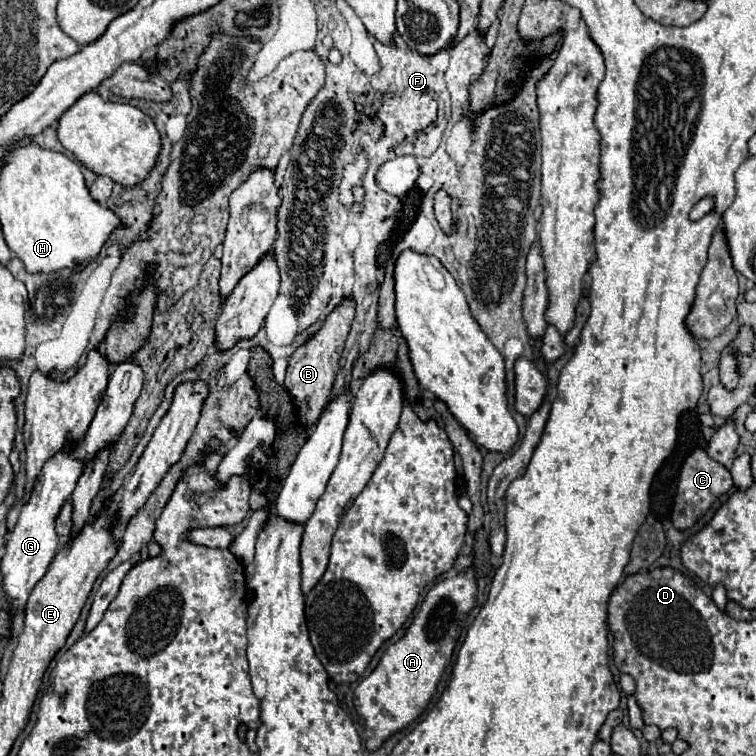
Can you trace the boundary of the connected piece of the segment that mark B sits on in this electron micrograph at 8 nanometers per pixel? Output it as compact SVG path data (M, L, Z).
M346 297L328 317L326 321L322 323L322 327L306 341L302 343L294 355L290 357L290 363L288 363L288 371L286 371L286 389L292 393L294 397L294 405L298 407L298 415L300 415L300 421L306 425L306 427L312 427L314 421L322 415L328 399L330 399L330 391L332 391L332 383L334 383L334 377L336 377L336 371L338 371L338 361L342 357L342 351L344 351L344 343L346 343L346 337L348 337L348 331L350 331L350 325L352 325L352 319L354 319L354 307L356 307L356 301L352 297Z

